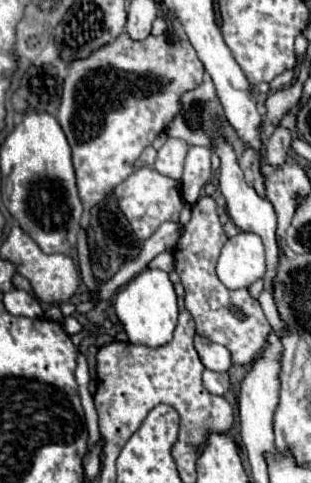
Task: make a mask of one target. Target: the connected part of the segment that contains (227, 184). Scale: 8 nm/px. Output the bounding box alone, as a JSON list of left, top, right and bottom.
[212,138,278,292]

